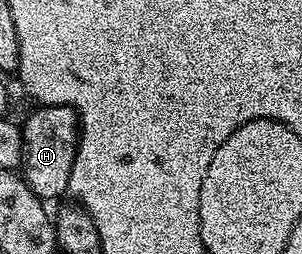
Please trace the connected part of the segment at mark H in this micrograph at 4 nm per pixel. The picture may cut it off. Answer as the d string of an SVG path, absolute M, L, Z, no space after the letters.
M38 105L26 116L21 128L21 165L19 173L26 184L43 200L57 198L69 189L71 164L75 164L75 152L79 137L77 113L70 106Z

